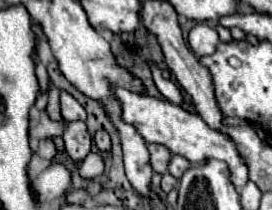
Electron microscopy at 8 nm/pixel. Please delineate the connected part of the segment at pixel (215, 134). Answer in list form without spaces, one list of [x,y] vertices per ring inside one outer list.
[[[116,88],[116,98],[122,102],[124,122],[132,124],[142,134],[142,138],[146,138],[148,144],[162,142],[164,146],[170,146],[170,150],[174,150],[174,154],[182,154],[192,164],[204,164],[210,158],[226,162],[228,172],[230,172],[230,180],[236,188],[242,188],[248,182],[248,166],[246,166],[244,158],[240,156],[234,140],[220,130],[212,130],[198,114],[188,112],[182,106],[172,104],[168,100],[140,96],[140,94],[134,94],[134,92],[124,90],[124,88]]]

